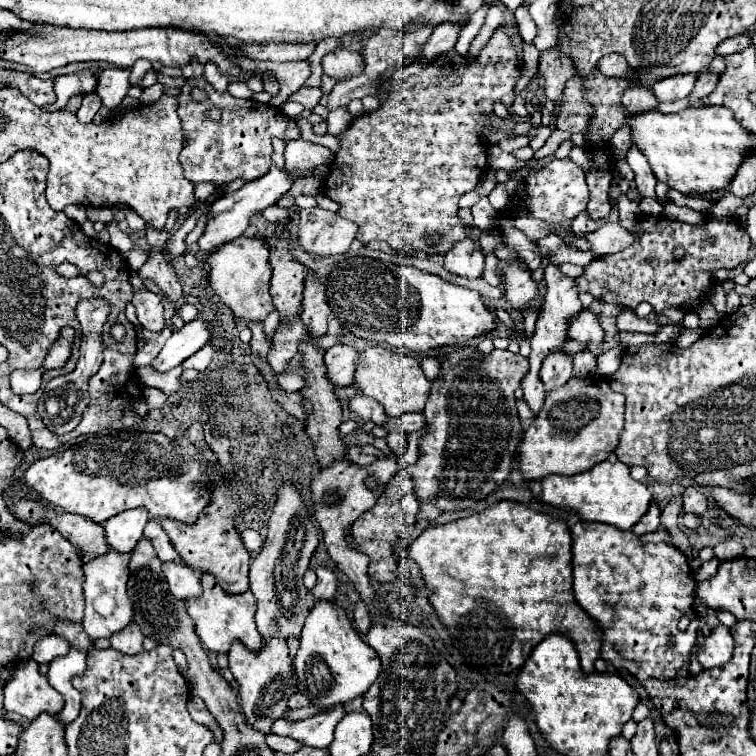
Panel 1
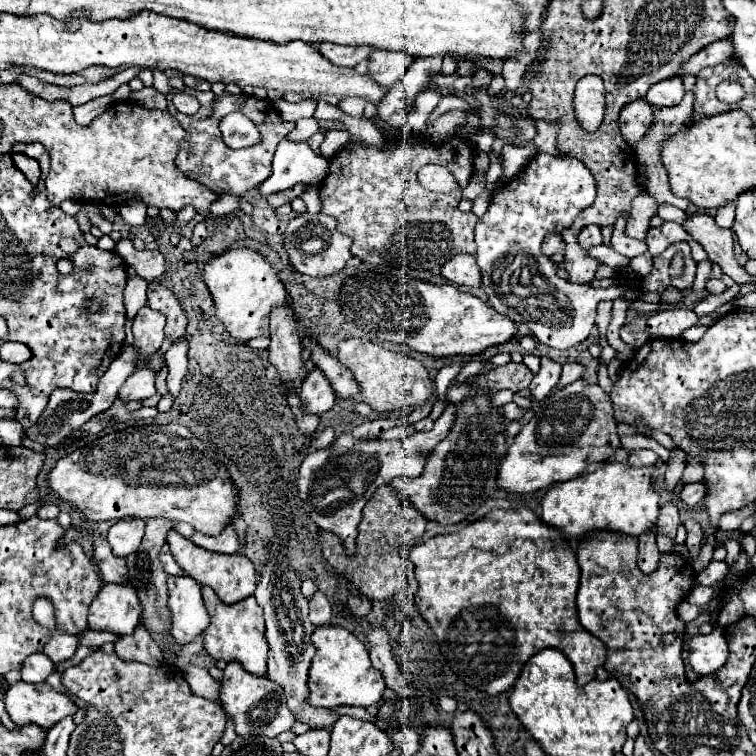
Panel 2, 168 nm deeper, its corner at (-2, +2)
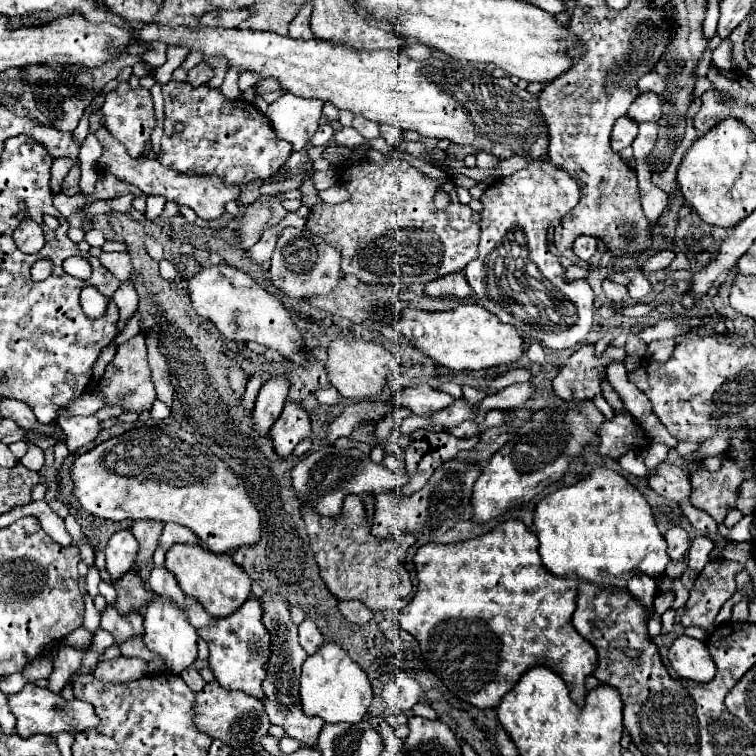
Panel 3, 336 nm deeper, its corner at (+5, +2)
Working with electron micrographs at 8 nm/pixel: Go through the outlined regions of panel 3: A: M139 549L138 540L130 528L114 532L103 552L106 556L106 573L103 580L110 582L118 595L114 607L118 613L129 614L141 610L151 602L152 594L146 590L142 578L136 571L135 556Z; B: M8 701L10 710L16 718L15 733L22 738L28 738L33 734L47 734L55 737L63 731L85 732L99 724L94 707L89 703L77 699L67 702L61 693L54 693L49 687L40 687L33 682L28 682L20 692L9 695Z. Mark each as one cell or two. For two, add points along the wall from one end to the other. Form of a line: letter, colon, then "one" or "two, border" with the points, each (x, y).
A: two, border (135, 570), (127, 571), (115, 579), (105, 573)
B: one

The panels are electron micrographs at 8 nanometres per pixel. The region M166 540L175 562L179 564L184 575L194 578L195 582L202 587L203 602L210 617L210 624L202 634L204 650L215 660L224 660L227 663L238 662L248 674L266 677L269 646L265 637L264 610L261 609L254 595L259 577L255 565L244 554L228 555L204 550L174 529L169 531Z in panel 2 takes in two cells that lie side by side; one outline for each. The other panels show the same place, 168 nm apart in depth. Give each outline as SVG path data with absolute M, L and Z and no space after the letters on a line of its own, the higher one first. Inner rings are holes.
M174 529L167 534L167 543L175 562L179 564L184 575L194 578L201 587L209 586L217 593L217 596L224 604L231 605L254 595L258 583L259 573L255 565L244 554L221 554L209 552L200 546L196 546L188 538L184 538Z
M205 586L202 587L202 598L210 617L210 624L202 634L204 650L215 660L238 662L248 674L266 677L269 646L265 637L264 610L259 606L255 595L227 605L219 600L212 588Z

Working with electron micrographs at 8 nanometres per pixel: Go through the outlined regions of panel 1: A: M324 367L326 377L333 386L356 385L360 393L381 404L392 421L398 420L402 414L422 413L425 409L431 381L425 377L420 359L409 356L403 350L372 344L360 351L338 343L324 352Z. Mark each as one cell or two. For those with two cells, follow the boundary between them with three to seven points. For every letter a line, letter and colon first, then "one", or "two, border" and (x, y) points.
A: two, border (361, 351), (358, 365), (353, 374), (354, 383)

